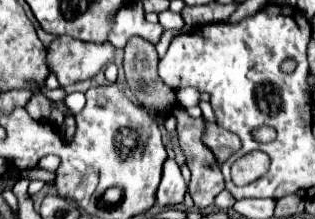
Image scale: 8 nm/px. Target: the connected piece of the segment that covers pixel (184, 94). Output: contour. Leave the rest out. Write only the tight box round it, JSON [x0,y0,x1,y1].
[175,87,199,107]

